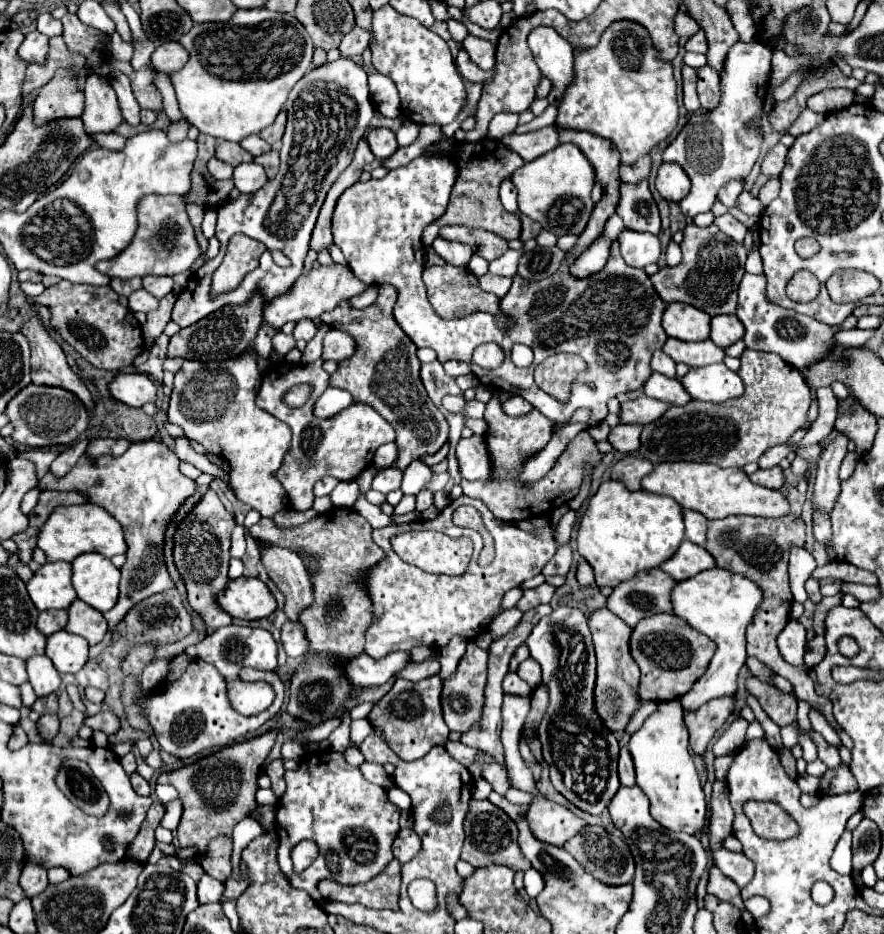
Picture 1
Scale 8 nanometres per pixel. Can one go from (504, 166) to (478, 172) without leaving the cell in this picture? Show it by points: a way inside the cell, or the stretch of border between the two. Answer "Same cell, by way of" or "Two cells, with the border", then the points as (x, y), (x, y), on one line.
Same cell, by way of (491, 169)

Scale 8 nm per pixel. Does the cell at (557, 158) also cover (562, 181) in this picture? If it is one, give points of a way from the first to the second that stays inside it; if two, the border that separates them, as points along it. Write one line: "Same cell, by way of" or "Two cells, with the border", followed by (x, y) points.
Same cell, by way of (558, 170)

